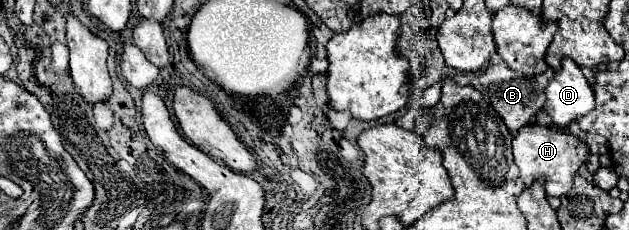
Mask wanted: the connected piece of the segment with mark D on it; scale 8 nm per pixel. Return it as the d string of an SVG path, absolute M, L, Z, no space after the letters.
M561 60L561 70L557 70L551 78L551 82L545 88L545 112L551 116L551 122L555 126L565 128L581 114L587 114L593 110L593 90L583 76L581 68L569 60Z

